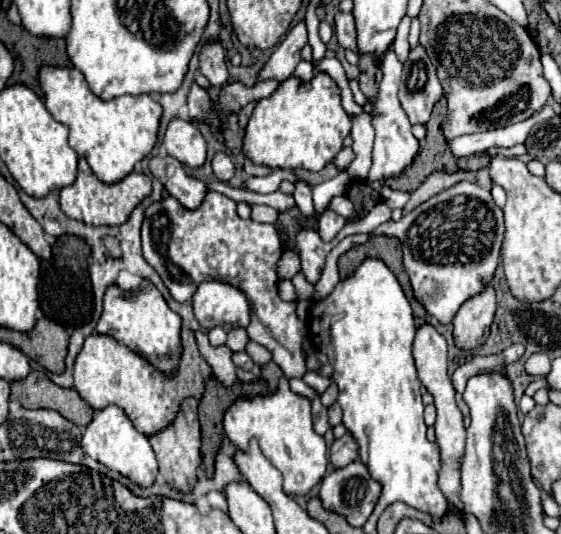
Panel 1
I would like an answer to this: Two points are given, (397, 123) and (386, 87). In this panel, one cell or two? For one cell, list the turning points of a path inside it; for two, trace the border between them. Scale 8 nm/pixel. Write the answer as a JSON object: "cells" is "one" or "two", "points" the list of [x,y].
{"cells":"one","points":[[387,106]]}

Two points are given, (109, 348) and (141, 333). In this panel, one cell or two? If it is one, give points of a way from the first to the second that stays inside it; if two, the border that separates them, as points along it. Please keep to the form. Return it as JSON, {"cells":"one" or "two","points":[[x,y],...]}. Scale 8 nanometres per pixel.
{"cells":"two","points":[[95,333],[112,336],[116,342],[127,346],[132,352],[140,354],[142,358],[145,358],[153,367],[158,369]]}

